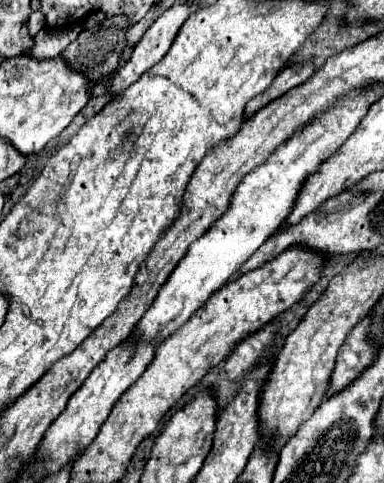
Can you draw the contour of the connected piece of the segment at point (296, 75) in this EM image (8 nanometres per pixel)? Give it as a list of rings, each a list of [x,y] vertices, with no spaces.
[[[304,62],[304,64],[292,64],[286,66],[272,82],[272,86],[268,90],[264,90],[264,94],[258,94],[256,98],[252,98],[244,110],[244,120],[252,118],[260,108],[264,108],[266,104],[270,104],[272,100],[280,98],[282,94],[286,94],[288,90],[292,90],[294,86],[306,82],[306,78],[314,72],[312,62]]]

